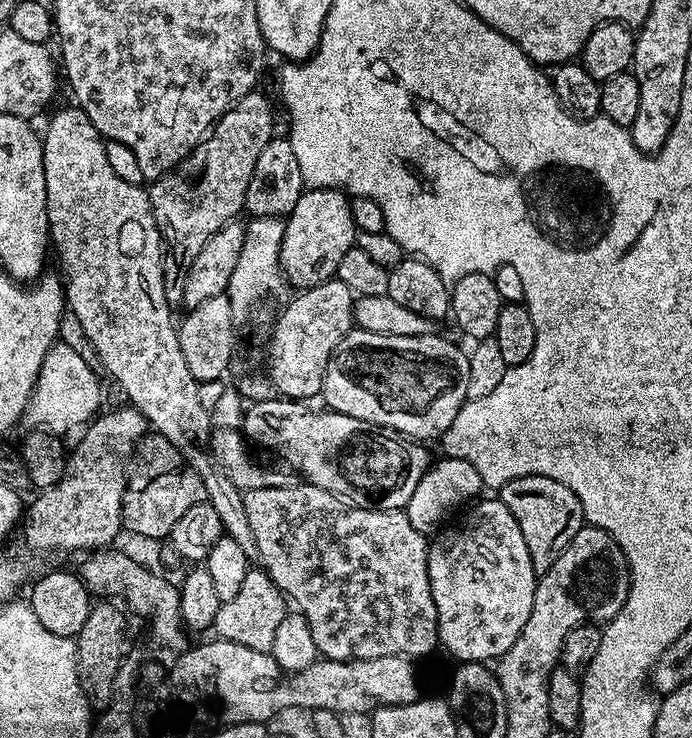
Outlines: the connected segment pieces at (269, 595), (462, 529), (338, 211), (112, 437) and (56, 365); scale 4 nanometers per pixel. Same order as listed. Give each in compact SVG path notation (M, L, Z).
M259 566L249 567L242 586L234 598L221 603L214 632L219 639L238 642L242 646L250 646L250 650L271 653L274 646L274 634L286 614L286 597L279 586L270 579L267 572Z
M499 498L482 499L477 499L457 524L441 527L428 545L430 594L436 607L440 644L460 662L496 662L514 646L518 634L522 634L522 626L530 618L538 579L530 562L530 550L526 550L526 538L522 538L514 514L506 510Z
M308 188L299 198L294 210L284 220L284 233L280 247L280 271L283 279L293 284L293 289L313 288L333 279L346 250L356 243L356 223L352 217L349 197L339 188Z
M123 406L124 408L116 408L113 412L108 412L97 415L95 419L91 421L83 429L84 437L76 444L76 449L71 449L70 455L66 460L66 467L64 469L64 477L59 480L54 486L50 486L46 489L47 494L40 494L36 501L32 505L27 505L26 515L22 520L22 532L24 528L24 544L32 552L80 552L79 554L88 554L93 550L104 550L109 547L108 544L116 535L121 535L122 525L120 519L122 518L122 494L126 490L128 485L128 473L130 471L130 465L133 463L134 457L138 452L138 445L143 441L146 433L149 431L150 425L147 420L144 419L144 415L131 406Z
M57 342L43 359L35 389L28 399L26 420L32 426L66 436L66 433L87 425L100 410L102 388L100 380L85 358L72 346Z

